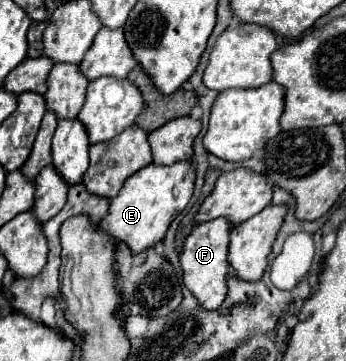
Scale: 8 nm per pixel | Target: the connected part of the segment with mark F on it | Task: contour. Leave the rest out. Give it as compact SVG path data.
M226 218L202 222L190 232L190 236L184 242L184 250L180 254L180 264L184 270L184 284L192 290L192 294L196 294L198 302L208 310L218 308L224 302L226 292L228 292L226 276L228 276L230 264L226 258L228 258L230 230L232 230L232 224Z

